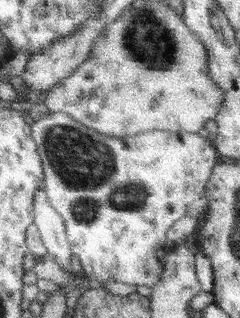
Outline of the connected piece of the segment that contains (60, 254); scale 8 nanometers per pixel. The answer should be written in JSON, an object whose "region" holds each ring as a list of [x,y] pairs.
{"region":[[[46,189],[37,192],[35,213],[35,223],[40,227],[49,252],[66,272],[71,272],[74,268],[72,256],[75,253],[69,239],[67,222],[62,213],[51,203]]]}

